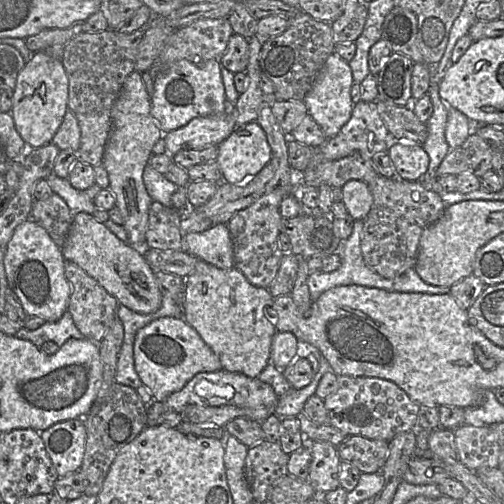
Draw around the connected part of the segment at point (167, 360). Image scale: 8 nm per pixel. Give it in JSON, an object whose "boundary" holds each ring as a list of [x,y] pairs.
{"boundary":[[[163,317],[137,331],[134,340],[135,370],[155,401],[180,391],[196,374],[222,369],[219,357],[183,317]]]}

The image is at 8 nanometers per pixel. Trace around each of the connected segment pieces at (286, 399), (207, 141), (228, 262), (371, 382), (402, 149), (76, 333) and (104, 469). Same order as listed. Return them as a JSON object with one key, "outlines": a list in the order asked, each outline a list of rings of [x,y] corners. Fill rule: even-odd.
{"outlines":[[[[317,351],[319,370],[314,375],[311,383],[300,390],[290,389],[278,398],[274,415],[279,418],[294,418],[303,411],[306,401],[315,394],[318,384],[325,373],[331,371],[329,362]]],[[[225,100],[225,110],[221,114],[196,117],[188,124],[168,132],[163,138],[166,153],[173,157],[181,150],[202,149],[219,145],[236,129],[235,104]]],[[[223,223],[200,233],[185,234],[182,251],[220,269],[234,267],[232,239],[228,226]]],[[[338,376],[338,389],[327,396],[324,406],[330,425],[348,436],[390,441],[399,433],[416,430],[420,405],[395,383],[375,377]]],[[[390,132],[386,143],[396,176],[408,181],[421,180],[430,163],[430,158],[422,144],[398,140]]],[[[66,310],[63,316],[55,322],[45,322],[35,330],[22,327],[15,335],[18,339],[30,341],[40,347],[47,341],[56,343],[59,348],[70,338],[84,339],[83,334],[76,327],[72,315]]],[[[115,382],[105,397],[94,401],[83,422],[87,433],[86,447],[78,471],[82,472],[88,481],[84,495],[97,496],[116,456],[147,426],[147,405],[134,388]]]]}

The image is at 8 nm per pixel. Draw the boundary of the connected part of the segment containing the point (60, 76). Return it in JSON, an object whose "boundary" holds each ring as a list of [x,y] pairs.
{"boundary":[[[45,51],[34,52],[18,74],[11,110],[15,128],[28,148],[52,142],[68,109],[68,91],[69,81],[62,60]]]}

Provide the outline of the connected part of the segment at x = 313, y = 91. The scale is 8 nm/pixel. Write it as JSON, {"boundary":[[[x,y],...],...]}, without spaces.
{"boundary":[[[332,53],[326,59],[304,98],[308,114],[310,114],[320,126],[327,138],[332,138],[337,135],[351,117],[354,106],[351,97],[353,82],[349,62],[344,60],[337,53]]]}

